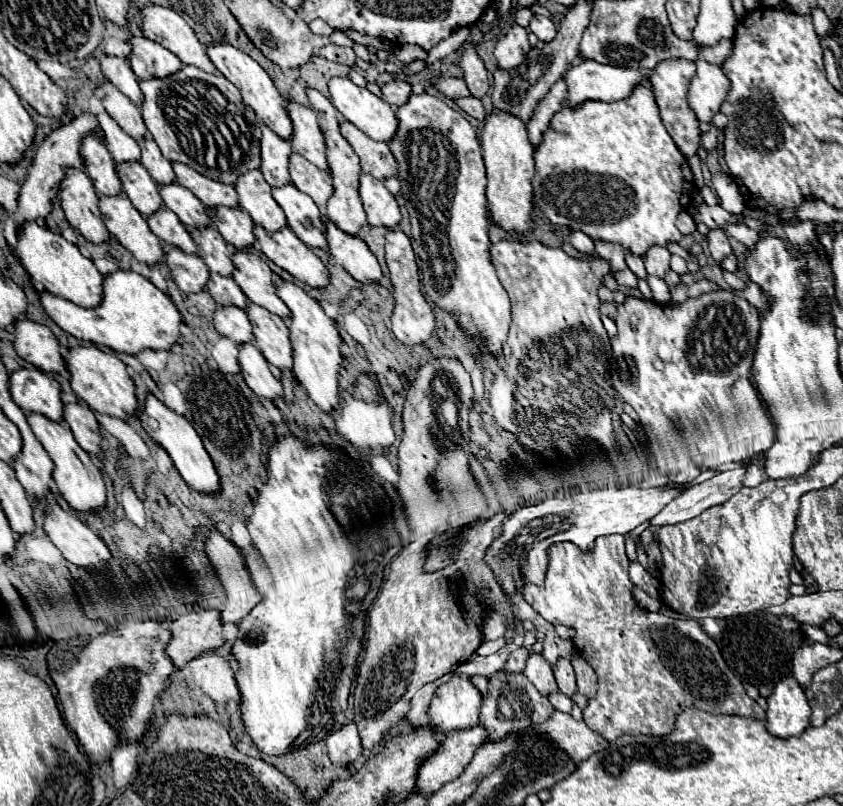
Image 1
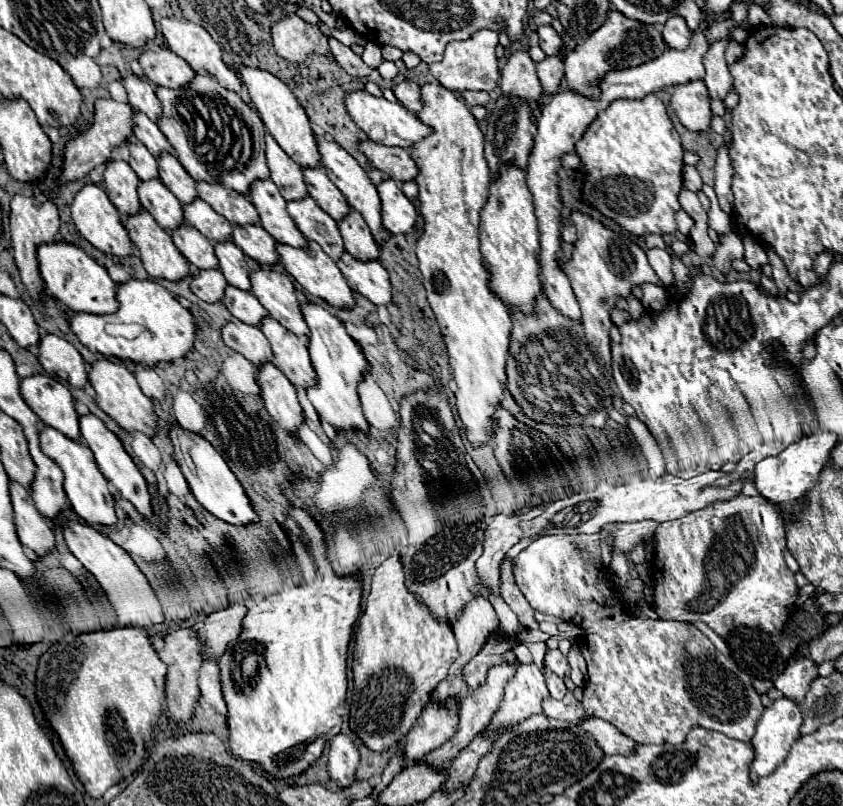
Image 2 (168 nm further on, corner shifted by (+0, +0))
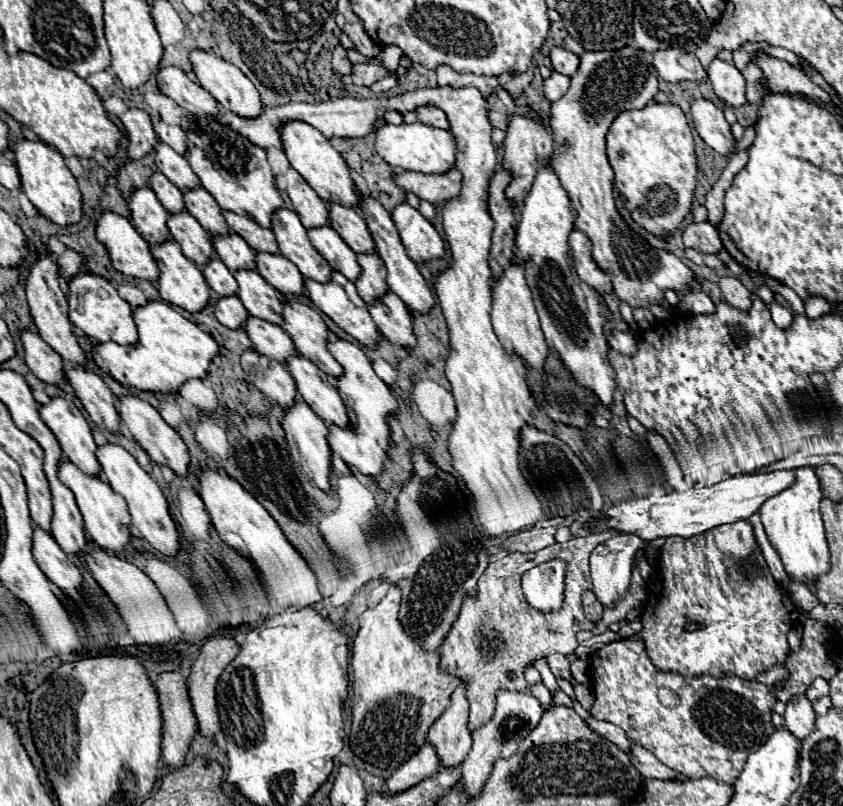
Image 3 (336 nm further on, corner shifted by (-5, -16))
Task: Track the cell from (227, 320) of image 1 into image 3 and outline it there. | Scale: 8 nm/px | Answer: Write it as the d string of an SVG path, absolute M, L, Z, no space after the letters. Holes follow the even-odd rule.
M256 350L244 352L240 364L256 388L264 392L274 404L286 410L296 402L298 388L286 366L264 354L258 354Z

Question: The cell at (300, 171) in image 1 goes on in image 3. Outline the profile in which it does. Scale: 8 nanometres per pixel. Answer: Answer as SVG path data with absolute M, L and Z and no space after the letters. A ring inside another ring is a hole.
M330 204L330 226L356 254L376 252L376 244L372 240L372 234L368 232L366 220L356 208Z

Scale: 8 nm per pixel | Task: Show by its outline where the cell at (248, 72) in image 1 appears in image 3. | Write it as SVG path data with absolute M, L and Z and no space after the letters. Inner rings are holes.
M288 122L282 126L282 142L284 142L284 152L292 164L292 168L314 188L314 192L326 200L326 202L334 202L334 204L344 204L344 206L360 206L360 196L356 190L356 184L350 176L350 168L346 164L346 160L342 158L340 152L336 152L330 144L330 140L326 140L316 128L312 128L310 124L304 122Z

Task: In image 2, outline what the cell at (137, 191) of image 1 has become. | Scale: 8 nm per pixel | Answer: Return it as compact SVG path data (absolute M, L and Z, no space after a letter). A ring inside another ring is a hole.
M145 180L139 184L137 192L143 210L147 210L161 228L175 230L185 222L181 202L161 180Z

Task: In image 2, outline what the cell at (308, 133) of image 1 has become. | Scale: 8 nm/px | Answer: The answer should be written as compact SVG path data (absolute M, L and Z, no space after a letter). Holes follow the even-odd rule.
M315 134L315 140L317 140L317 150L321 154L321 168L325 170L329 180L345 194L351 208L355 208L355 210L359 210L363 214L365 222L369 224L369 228L371 228L371 232L373 232L373 236L377 240L377 244L383 244L383 240L387 238L387 230L381 226L381 202L379 202L377 190L375 190L375 184L371 184L371 180L367 178L365 170L357 164L357 160L351 158L337 142L331 142L321 134Z

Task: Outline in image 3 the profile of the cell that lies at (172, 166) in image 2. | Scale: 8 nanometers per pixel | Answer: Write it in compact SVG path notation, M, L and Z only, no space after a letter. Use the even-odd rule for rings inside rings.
M194 188L194 190L186 190L184 192L184 202L186 202L186 210L210 232L216 236L216 232L230 232L224 216L222 216L222 208L218 206L218 202L212 198L212 194L206 188Z

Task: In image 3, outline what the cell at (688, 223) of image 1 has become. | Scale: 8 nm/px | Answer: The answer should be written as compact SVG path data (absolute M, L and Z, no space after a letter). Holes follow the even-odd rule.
M706 220L706 222L692 222L684 228L682 242L686 248L696 248L702 254L718 254L722 248L722 242L718 238L718 230Z

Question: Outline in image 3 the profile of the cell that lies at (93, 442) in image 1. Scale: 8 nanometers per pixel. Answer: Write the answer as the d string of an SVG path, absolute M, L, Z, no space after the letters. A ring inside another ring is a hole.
M118 444L100 446L98 452L96 452L96 456L98 456L100 464L102 464L102 476L106 478L106 482L112 486L114 492L118 492L120 496L124 496L124 500L128 502L132 524L136 526L136 530L140 532L140 536L146 542L150 542L150 546L154 550L158 550L160 554L164 554L164 556L176 556L178 548L180 548L178 530L176 530L174 520L170 518L168 500L166 500L162 488L150 478L150 474L146 470L140 468L140 464L134 460L134 456L130 452L126 452Z

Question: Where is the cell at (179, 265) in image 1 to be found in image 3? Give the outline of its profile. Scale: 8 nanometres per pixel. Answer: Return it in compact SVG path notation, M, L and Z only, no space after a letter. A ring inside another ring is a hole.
M236 296L220 298L214 306L214 314L220 324L232 330L242 328L244 320L248 320L248 310L244 308L244 304L240 304L240 300L236 300Z

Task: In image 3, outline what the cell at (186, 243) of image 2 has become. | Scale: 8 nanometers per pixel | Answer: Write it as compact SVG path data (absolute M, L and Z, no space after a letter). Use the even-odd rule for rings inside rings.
M212 258L206 266L202 266L202 272L206 276L208 286L212 290L216 290L220 296L234 296L236 294L236 280L220 258Z

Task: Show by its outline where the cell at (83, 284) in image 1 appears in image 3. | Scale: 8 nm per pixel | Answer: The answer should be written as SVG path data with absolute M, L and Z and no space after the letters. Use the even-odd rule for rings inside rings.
M80 272L70 280L70 322L78 326L84 334L94 338L96 342L116 342L116 344L136 344L138 330L132 318L132 308L126 300L122 300L116 288L102 276Z

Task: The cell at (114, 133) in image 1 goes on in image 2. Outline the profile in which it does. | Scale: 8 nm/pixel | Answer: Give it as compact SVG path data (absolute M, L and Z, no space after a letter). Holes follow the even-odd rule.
M127 140L125 144L129 148L129 166L135 170L135 174L141 178L141 180L151 180L151 178L157 178L159 172L157 172L157 162L155 162L155 156L139 142L131 142Z

